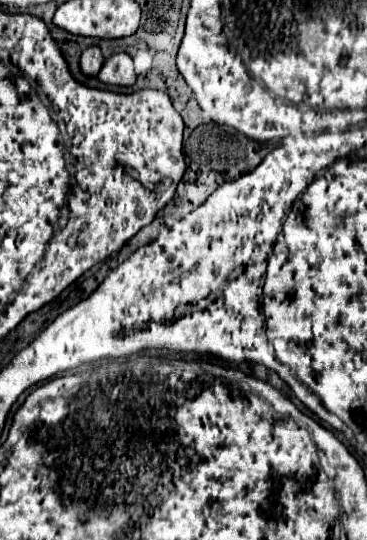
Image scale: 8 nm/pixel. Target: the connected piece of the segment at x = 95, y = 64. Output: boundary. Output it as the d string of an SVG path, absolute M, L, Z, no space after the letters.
M98 45L88 47L88 49L82 53L82 57L80 57L80 67L82 67L82 71L88 73L88 75L96 75L96 73L100 71L102 63L104 63L104 57L102 57L102 51L100 51Z

